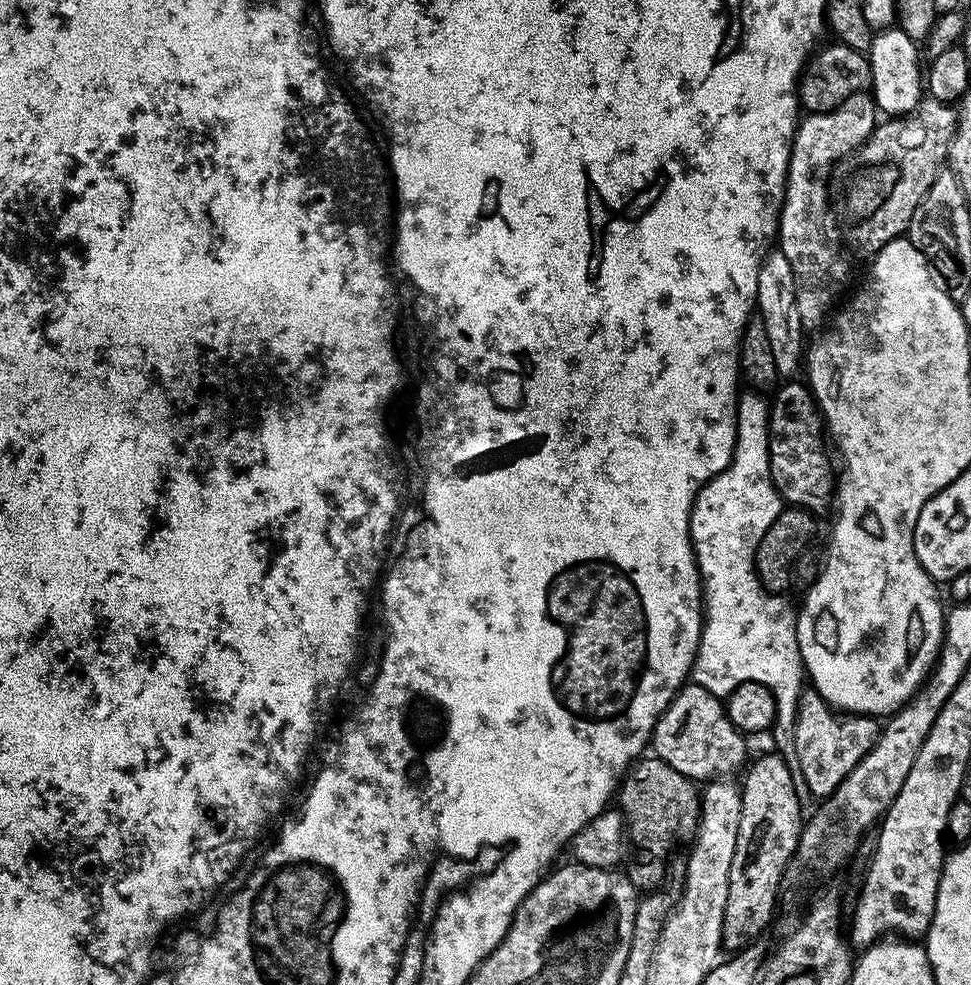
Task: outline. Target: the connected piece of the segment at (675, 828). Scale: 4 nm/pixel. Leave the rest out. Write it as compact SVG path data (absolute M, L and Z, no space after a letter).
M641 758L632 765L618 788L619 811L624 817L626 836L644 856L649 856L648 872L638 879L641 893L656 891L665 883L664 863L679 840L691 841L700 826L702 792L688 777L678 774L674 766L655 758Z

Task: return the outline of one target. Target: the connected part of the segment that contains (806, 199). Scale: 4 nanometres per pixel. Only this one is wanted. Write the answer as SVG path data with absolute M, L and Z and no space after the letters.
M857 94L837 104L833 112L805 115L796 125L788 163L788 185L784 188L784 204L780 208L778 250L786 254L786 262L794 269L798 314L802 314L805 333L812 334L825 327L830 313L837 307L836 299L848 284L848 260L840 245L838 217L830 203L828 160L839 162L851 156L871 138L877 123L876 101L871 95Z

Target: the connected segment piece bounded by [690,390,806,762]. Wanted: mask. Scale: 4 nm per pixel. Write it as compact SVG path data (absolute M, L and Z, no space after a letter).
M747 390L739 395L737 399L736 410L736 442L735 450L732 454L732 461L728 468L712 480L709 480L707 484L703 484L700 487L700 491L696 494L696 499L693 500L692 514L691 514L691 530L693 548L696 551L696 560L700 568L700 574L702 577L702 611L704 617L704 628L700 633L699 649L696 652L696 658L692 664L692 670L690 673L691 679L702 685L706 690L710 690L710 694L724 698L727 697L729 691L733 688L737 688L742 682L762 682L762 686L766 686L770 690L770 694L774 694L774 702L776 703L776 722L770 729L770 737L776 745L774 745L775 751L779 755L783 756L785 760L792 762L796 759L796 751L794 750L794 730L796 729L796 715L798 714L798 702L800 701L800 693L804 691L806 687L806 673L804 671L804 660L801 658L801 648L798 646L797 636L797 618L799 613L793 606L786 600L787 597L783 595L768 592L764 588L764 584L760 580L759 572L756 571L756 552L758 546L762 542L762 538L766 536L770 526L778 518L778 514L783 512L784 499L780 492L777 490L773 482L773 476L770 474L770 458L769 458L769 414L771 407L767 397L754 390Z

